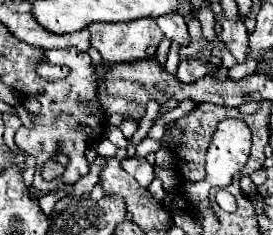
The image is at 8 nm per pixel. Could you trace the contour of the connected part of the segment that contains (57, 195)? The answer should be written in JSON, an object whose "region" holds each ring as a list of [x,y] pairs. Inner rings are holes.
{"region":[[[58,189],[54,193],[49,193],[42,196],[39,199],[39,205],[42,211],[49,217],[54,208],[55,203],[65,196],[67,196],[67,192]]]}

